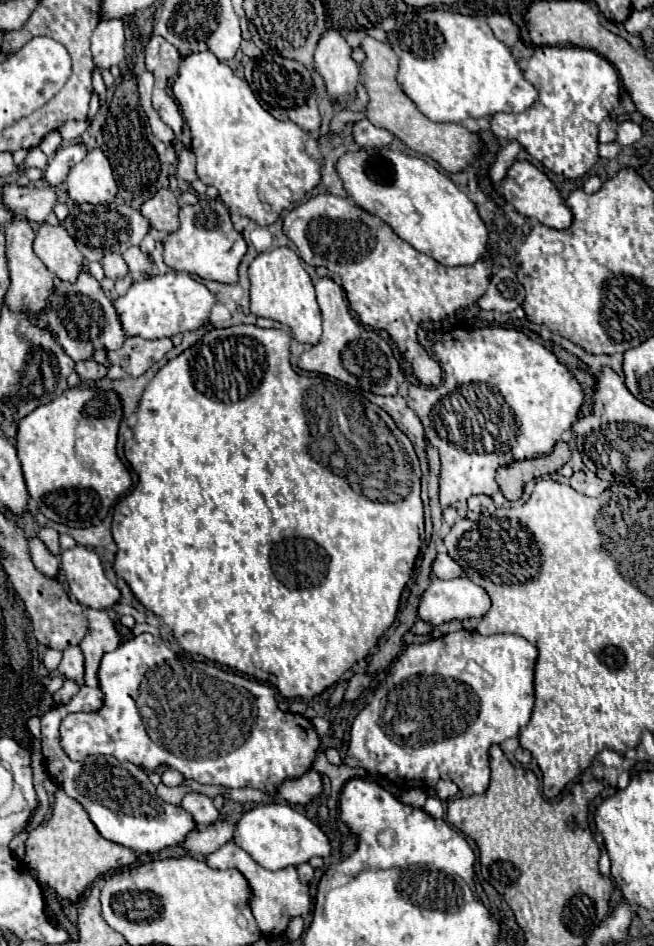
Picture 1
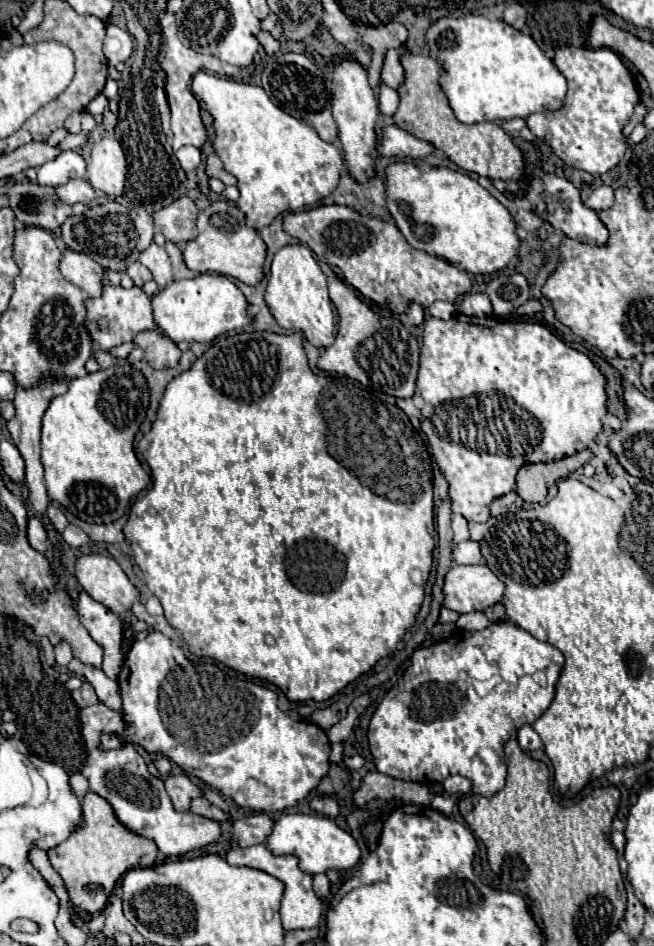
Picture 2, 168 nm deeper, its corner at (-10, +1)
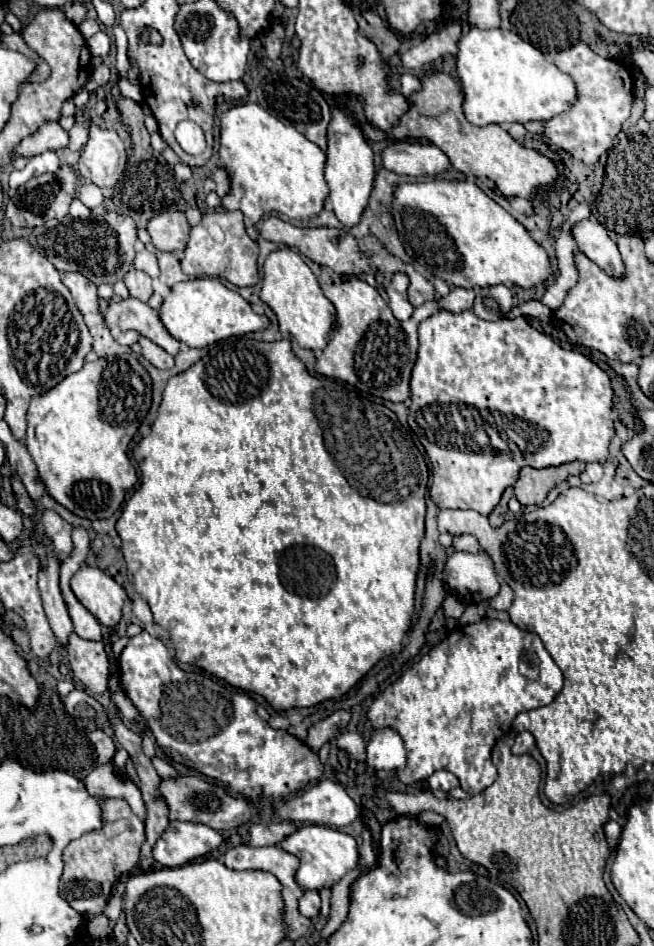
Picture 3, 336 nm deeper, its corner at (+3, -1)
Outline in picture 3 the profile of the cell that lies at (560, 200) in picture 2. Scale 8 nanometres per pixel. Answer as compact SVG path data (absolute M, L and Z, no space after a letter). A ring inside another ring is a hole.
M585 219L573 229L573 237L577 239L579 251L599 265L607 275L615 279L625 277L625 263L619 255L619 249L601 223L595 219Z

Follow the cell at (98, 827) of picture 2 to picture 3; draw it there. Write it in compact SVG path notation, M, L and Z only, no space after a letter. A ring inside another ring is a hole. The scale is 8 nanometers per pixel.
M105 799L103 823L101 831L93 831L71 841L63 851L65 869L59 891L65 901L85 917L101 915L105 911L113 885L137 869L139 849L145 843L145 823L131 811L125 799Z

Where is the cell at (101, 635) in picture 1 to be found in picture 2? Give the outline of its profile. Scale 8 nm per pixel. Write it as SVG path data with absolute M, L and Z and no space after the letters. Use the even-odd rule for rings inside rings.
M82 593L78 599L78 615L90 637L104 649L102 671L106 677L116 679L122 667L122 621L108 607Z

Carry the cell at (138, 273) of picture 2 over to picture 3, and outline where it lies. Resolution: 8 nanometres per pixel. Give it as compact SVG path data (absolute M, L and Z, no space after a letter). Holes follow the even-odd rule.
M131 269L127 275L125 275L125 285L131 293L131 297L147 303L149 297L153 295L153 287L151 287L151 277L145 275L143 271L137 271L137 269Z

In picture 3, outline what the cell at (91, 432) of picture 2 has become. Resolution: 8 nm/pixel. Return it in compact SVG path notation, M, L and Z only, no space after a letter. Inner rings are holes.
M127 353L127 371L125 361L117 357L107 361L101 357L97 361L85 363L83 369L65 377L57 387L53 387L53 391L47 391L29 403L25 447L33 457L49 495L57 503L91 521L107 519L121 507L127 491L137 483L137 471L127 457L127 447L151 407L151 395L153 385L147 369L133 353Z

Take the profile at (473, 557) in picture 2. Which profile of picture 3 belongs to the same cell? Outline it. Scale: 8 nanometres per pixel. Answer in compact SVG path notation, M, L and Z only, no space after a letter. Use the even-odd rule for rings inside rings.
M457 535L453 539L453 547L457 551L469 551L469 553L479 553L481 551L481 545L479 545L475 535Z

